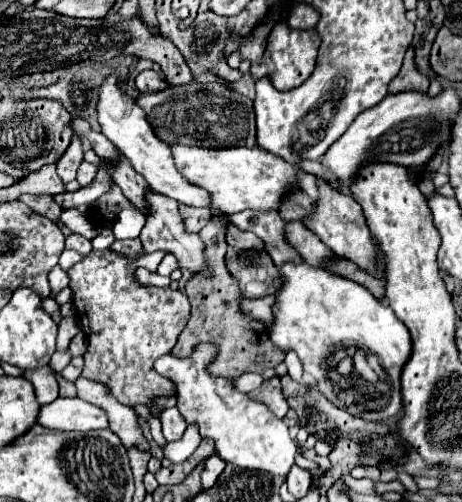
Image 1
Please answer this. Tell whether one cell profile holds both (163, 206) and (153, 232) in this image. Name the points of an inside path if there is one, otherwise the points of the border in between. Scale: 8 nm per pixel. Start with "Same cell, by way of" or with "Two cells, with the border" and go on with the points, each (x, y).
Same cell, by way of (159, 219)

